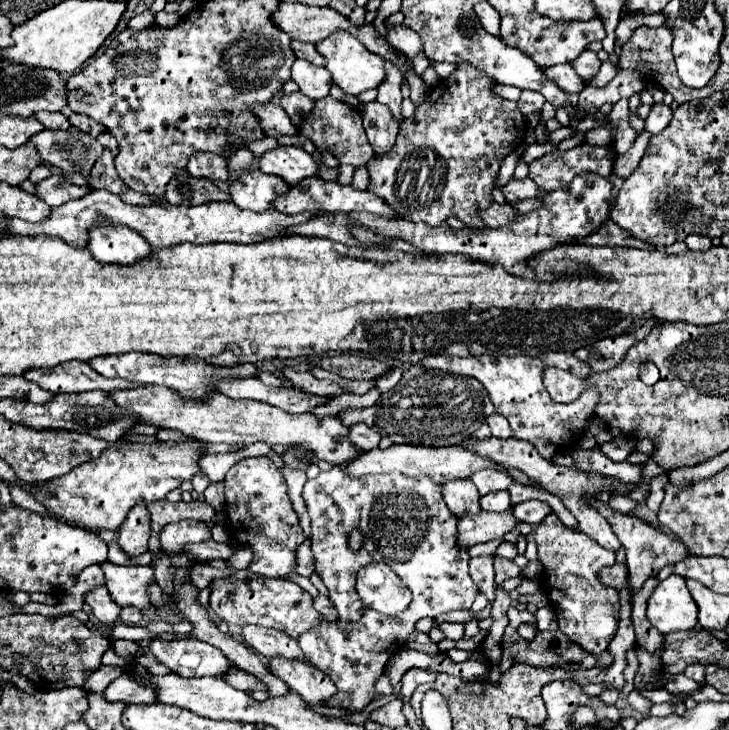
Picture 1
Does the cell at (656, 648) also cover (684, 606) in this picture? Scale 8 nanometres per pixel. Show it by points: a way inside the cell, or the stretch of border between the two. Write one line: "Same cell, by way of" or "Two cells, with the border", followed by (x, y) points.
Two cells, with the border (659, 582), (659, 585), (654, 589), (652, 596), (649, 598), (647, 616), (650, 623), (660, 633), (665, 634)

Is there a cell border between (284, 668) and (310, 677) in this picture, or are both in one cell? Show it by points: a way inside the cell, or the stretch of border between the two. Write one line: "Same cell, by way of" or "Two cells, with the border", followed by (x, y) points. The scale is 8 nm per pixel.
Same cell, by way of (284, 675)

